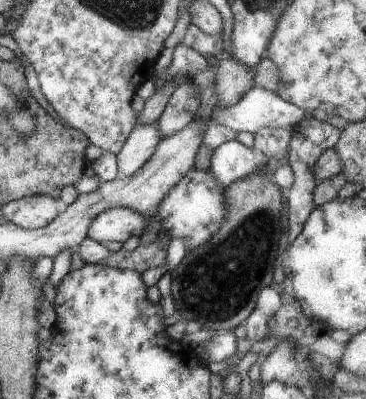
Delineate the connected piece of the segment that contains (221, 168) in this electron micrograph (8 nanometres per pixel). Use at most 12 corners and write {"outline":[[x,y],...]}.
{"outline":[[233,139],[214,149],[209,172],[225,191],[263,161]]}

